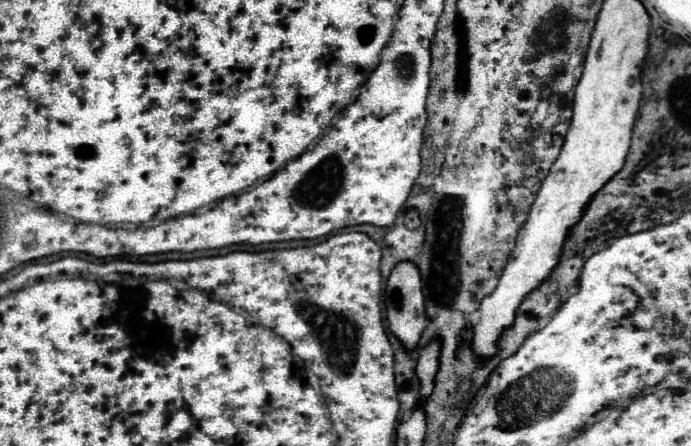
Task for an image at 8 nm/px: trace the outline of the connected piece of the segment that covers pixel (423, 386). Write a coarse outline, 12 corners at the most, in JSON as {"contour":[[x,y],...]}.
{"contour":[[440,345],[420,351],[416,375],[422,399],[432,393]]}

